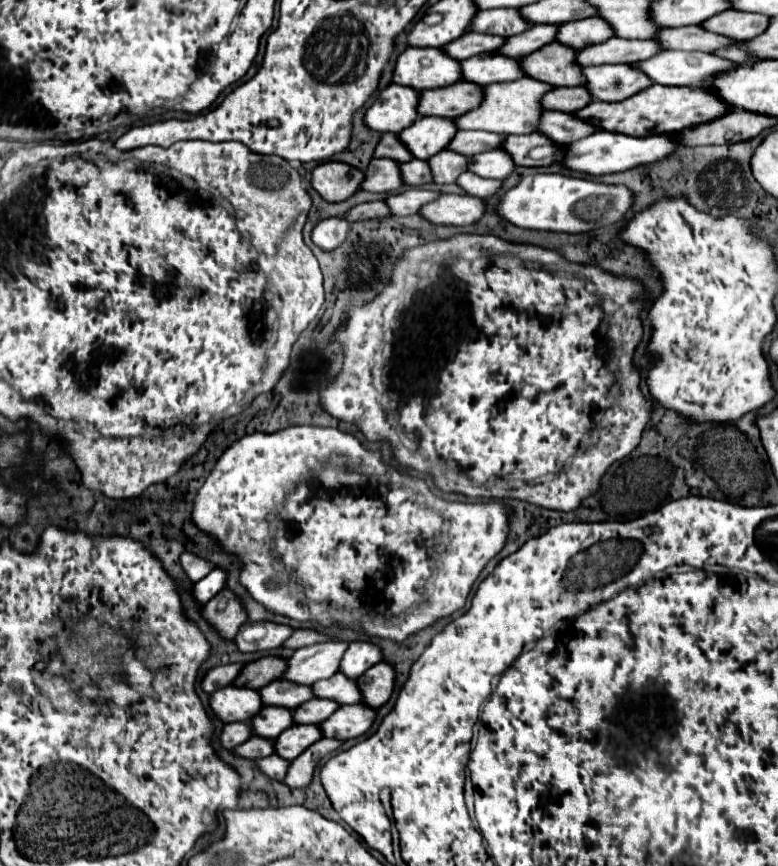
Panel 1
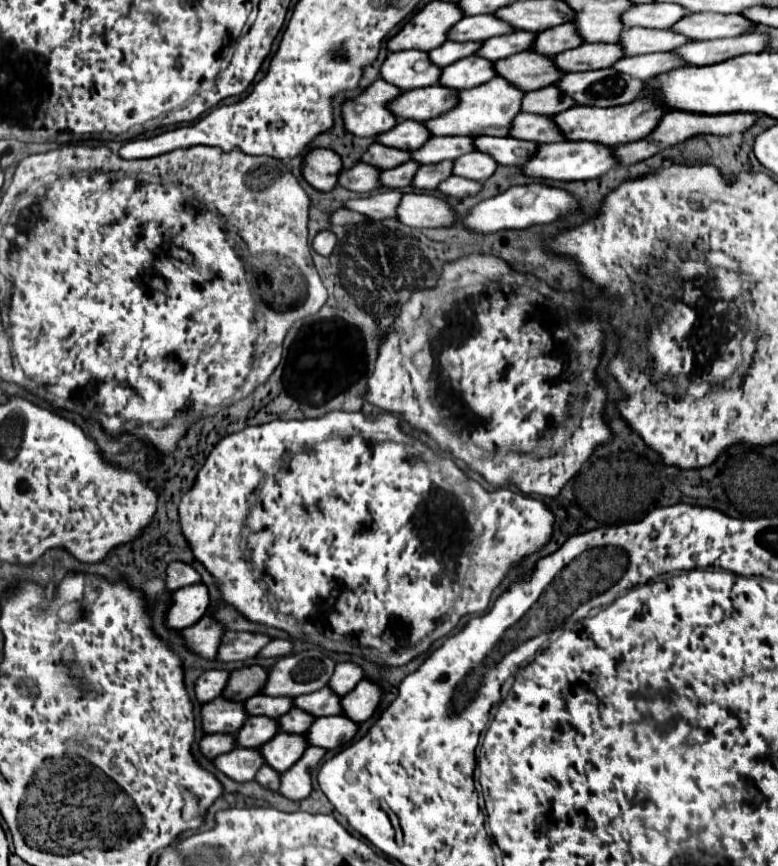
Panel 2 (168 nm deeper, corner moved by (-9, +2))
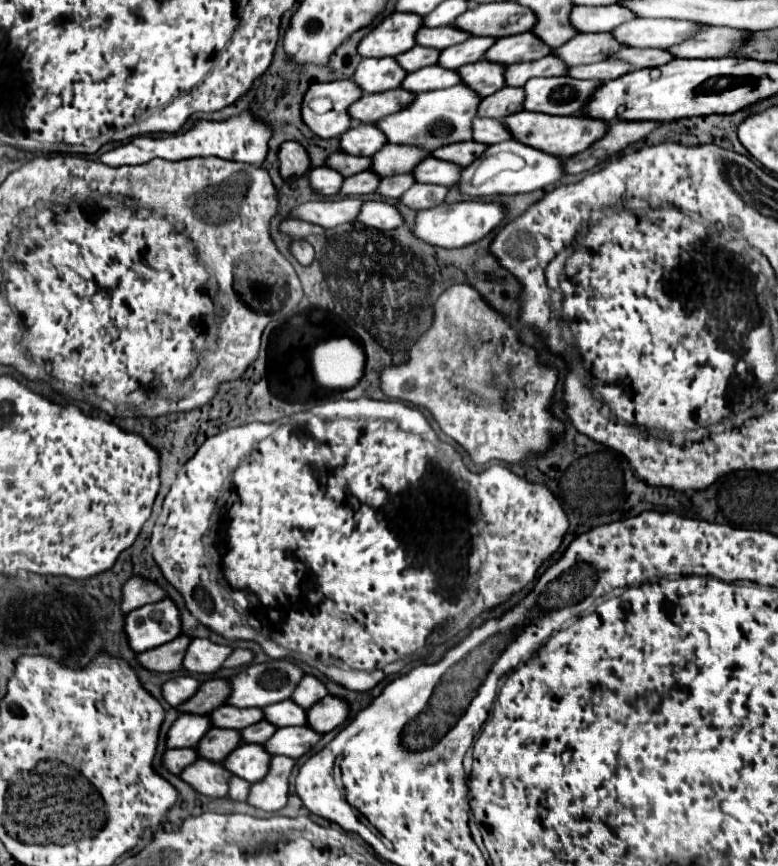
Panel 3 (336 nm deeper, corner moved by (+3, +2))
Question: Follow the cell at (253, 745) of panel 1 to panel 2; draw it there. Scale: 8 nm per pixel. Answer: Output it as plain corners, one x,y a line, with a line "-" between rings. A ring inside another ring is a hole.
235,747
233,751
229,751
221,757
215,757
213,765
217,771
227,775
229,779
233,779
237,783
247,783
247,781
255,779
255,773
263,763
261,763
261,753
257,749

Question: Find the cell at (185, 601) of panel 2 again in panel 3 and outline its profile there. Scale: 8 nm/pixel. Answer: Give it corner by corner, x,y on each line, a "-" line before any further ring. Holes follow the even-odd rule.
165,597
159,603
149,603
131,611
125,617
125,633
135,653
159,647
181,633
181,613
177,605

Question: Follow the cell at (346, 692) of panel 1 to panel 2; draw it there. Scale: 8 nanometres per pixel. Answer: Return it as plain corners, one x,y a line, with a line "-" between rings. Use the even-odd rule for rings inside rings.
323,687
317,693
309,693
309,695
301,695
301,697
293,699
293,707
301,709
313,717
327,717
327,715
341,715
339,701
341,699
335,697
333,691

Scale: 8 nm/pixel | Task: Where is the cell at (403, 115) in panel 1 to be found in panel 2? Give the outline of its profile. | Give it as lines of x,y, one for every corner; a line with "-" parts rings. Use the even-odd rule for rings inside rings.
377,79
355,99
345,101
341,105
345,131
357,137
375,137
389,131
397,123
397,117
393,117
393,113
387,109
387,103
399,93
401,91
397,87

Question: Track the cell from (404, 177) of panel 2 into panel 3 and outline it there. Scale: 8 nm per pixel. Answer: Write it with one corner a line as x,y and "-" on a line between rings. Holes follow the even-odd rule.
367,169
353,177
347,177
339,193
341,195
367,195
367,193
375,193
379,183
381,183
381,177
373,175
373,171

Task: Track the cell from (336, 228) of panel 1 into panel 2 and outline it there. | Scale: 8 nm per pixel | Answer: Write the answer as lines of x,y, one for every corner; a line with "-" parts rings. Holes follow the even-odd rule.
321,231
321,233
313,239
313,249
315,249
319,255
331,255
335,243
337,243
337,237
335,237
331,231

